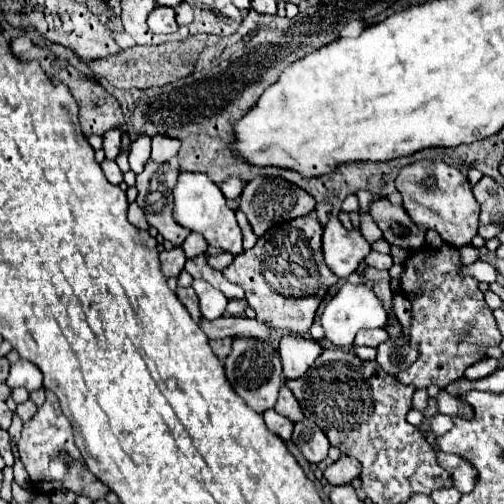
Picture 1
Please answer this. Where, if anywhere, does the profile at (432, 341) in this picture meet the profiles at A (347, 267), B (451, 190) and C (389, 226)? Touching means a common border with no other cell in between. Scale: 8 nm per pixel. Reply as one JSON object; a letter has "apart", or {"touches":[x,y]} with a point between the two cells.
{"A":"apart","B":{"touches":[451,245]},"C":{"touches":[418,250]}}

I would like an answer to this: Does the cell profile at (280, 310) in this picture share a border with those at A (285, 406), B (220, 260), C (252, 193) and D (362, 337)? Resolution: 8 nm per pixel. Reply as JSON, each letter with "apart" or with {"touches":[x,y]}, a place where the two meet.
{"A":"apart","B":{"touches":[229,264]},"C":{"touches":[283,222]},"D":"apart"}

